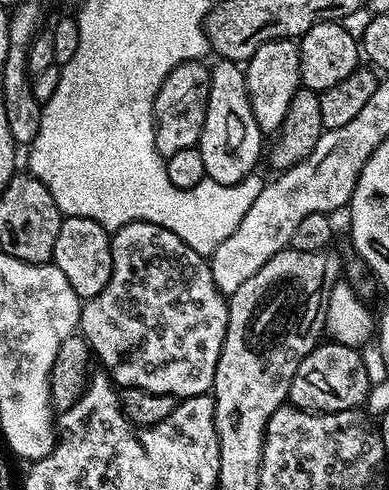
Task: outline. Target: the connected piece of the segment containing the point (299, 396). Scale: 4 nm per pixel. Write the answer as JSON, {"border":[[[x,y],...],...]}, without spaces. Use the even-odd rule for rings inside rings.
{"border":[[[323,342],[304,358],[301,366],[297,366],[297,374],[293,374],[293,382],[289,386],[287,395],[294,407],[303,408],[306,412],[340,412],[366,405],[371,385],[360,349],[341,346],[334,342]]]}

